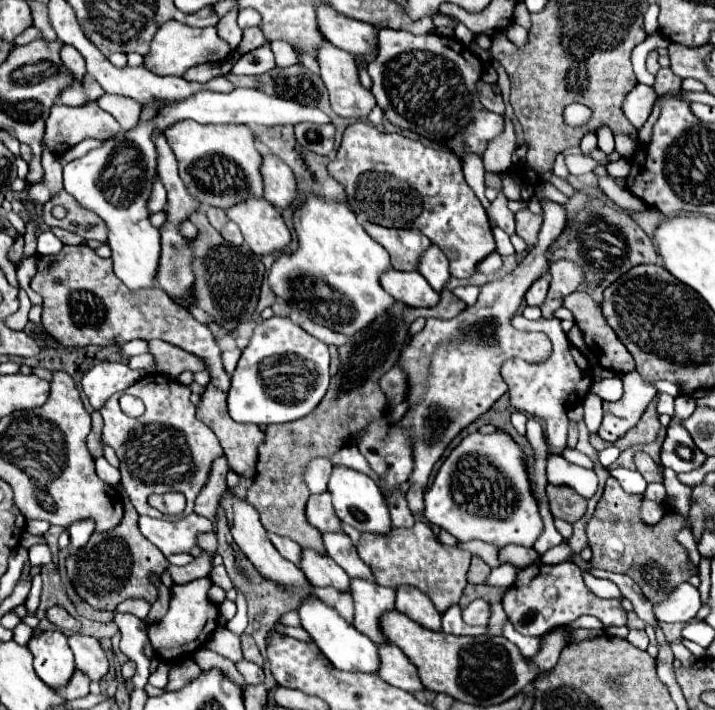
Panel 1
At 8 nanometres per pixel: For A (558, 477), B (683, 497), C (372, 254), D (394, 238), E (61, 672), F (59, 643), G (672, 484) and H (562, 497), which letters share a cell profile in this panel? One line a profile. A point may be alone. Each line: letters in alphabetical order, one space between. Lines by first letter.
A
B G
C
D
E F
H

